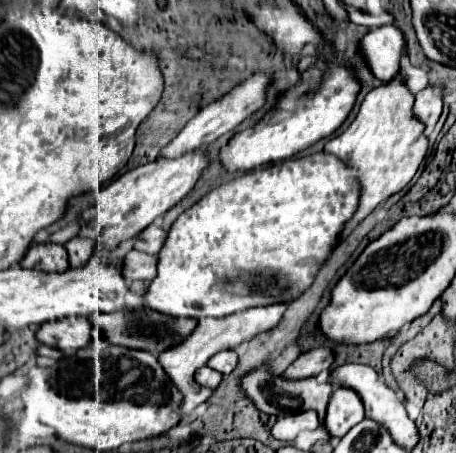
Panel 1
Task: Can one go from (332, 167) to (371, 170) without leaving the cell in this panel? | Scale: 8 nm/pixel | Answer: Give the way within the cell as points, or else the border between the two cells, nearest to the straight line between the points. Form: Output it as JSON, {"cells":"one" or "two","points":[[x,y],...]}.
{"cells":"two","points":[[325,150],[344,159],[349,167],[355,167],[361,173],[361,195],[358,210],[354,213],[352,220],[348,221],[344,227],[341,241]]}

